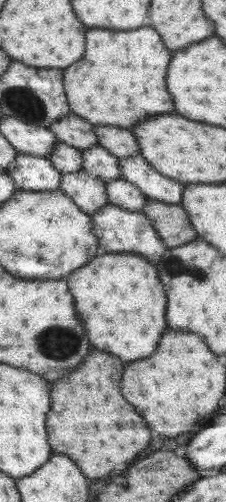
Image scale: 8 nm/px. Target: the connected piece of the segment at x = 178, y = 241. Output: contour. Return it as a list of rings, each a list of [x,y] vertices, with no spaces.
[[[147,199],[142,213],[148,215],[160,239],[168,249],[174,249],[198,237],[189,222],[187,211],[178,204],[157,202]]]

